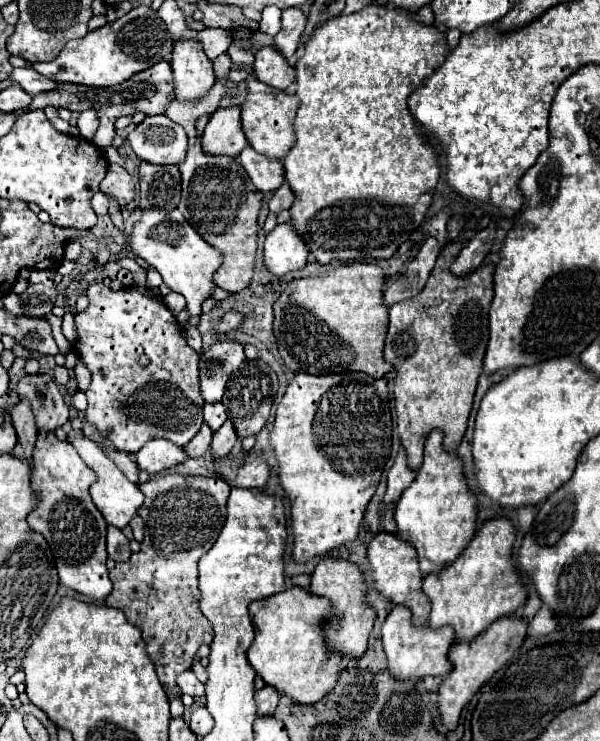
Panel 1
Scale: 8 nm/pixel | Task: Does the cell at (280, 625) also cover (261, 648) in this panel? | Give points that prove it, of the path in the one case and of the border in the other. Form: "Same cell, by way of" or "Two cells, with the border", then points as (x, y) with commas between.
Same cell, by way of (267, 634)

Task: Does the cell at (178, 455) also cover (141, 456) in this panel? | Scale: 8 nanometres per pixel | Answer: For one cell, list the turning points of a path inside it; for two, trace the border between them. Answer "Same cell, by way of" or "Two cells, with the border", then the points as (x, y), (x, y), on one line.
Same cell, by way of (159, 452)

